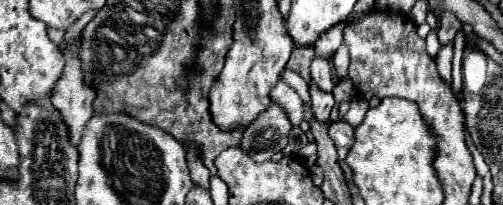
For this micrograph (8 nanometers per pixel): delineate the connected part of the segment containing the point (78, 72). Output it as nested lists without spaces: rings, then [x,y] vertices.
[[[80,41],[74,43],[64,53],[66,67],[52,91],[52,105],[54,109],[58,109],[60,119],[66,125],[66,131],[70,131],[70,143],[74,147],[78,147],[86,121],[92,117],[92,101],[94,101],[94,89],[86,87],[84,83],[80,59],[78,59],[78,47]]]

